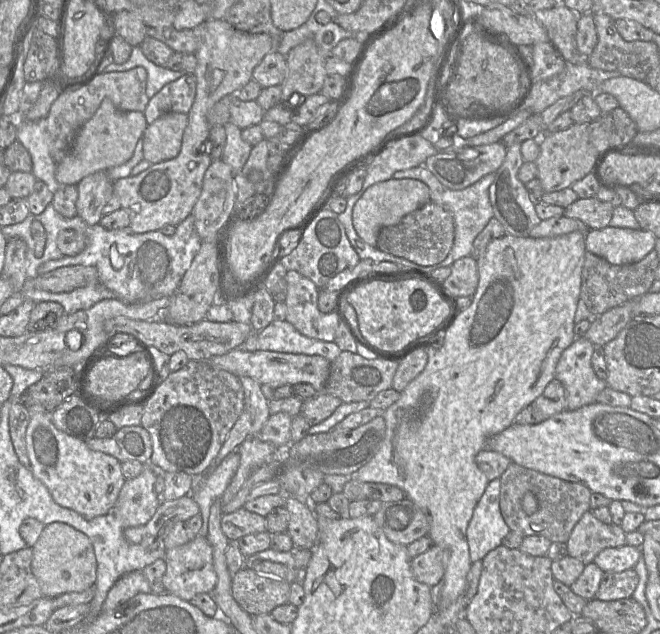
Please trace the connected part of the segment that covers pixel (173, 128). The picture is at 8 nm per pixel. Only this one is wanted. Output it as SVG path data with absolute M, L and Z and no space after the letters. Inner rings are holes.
M170 112L148 125L142 136L144 160L151 164L174 159L181 150L187 114Z

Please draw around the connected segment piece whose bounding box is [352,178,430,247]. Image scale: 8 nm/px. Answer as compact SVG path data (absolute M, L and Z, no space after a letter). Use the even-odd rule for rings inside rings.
M391 178L370 186L363 193L353 208L353 225L364 242L376 247L381 228L399 223L404 216L428 202L430 202L430 190L424 182L411 178Z

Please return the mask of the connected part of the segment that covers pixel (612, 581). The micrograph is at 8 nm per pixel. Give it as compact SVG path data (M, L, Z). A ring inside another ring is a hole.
M635 569L622 572L604 572L596 598L613 601L632 597L639 582Z

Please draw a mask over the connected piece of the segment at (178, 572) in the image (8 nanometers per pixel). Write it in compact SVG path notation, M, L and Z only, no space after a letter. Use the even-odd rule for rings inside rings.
M197 535L188 543L165 552L165 591L190 601L201 593L211 594L217 584L213 550L207 538Z

